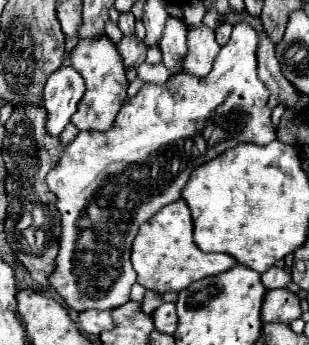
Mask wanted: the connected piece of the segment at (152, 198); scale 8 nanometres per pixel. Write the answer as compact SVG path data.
M236 23L230 41L220 49L220 55L216 55L212 71L206 77L180 73L172 75L166 85L144 83L132 99L124 101L124 107L118 111L114 125L108 131L80 131L76 139L64 147L60 161L46 175L46 185L56 195L56 209L60 211L62 225L60 251L48 283L66 303L80 303L68 305L70 309L116 309L128 303L130 287L136 281L130 251L140 225L164 205L176 201L188 175L208 159L214 159L240 143L266 145L276 139L270 119L272 111L266 107L270 93L256 75L256 45L256 29L248 23Z

